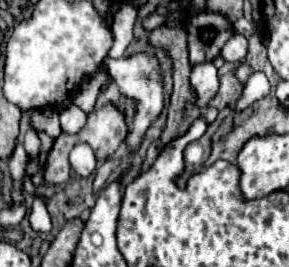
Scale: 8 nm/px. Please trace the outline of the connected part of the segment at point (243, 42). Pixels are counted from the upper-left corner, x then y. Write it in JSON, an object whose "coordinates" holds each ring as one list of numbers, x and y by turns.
{"coordinates":[[237,32,221,48,221,56,227,62,241,62,245,58,245,54,247,54,247,38,237,34]]}

